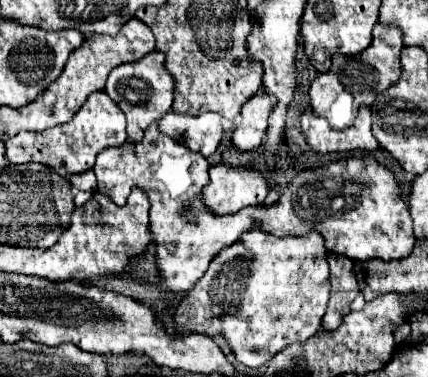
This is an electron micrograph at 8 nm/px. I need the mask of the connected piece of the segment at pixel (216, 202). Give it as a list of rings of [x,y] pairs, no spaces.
[[[229,165],[209,169],[209,185],[203,189],[203,205],[215,215],[233,215],[239,209],[261,205],[267,197],[267,183],[257,171]]]

